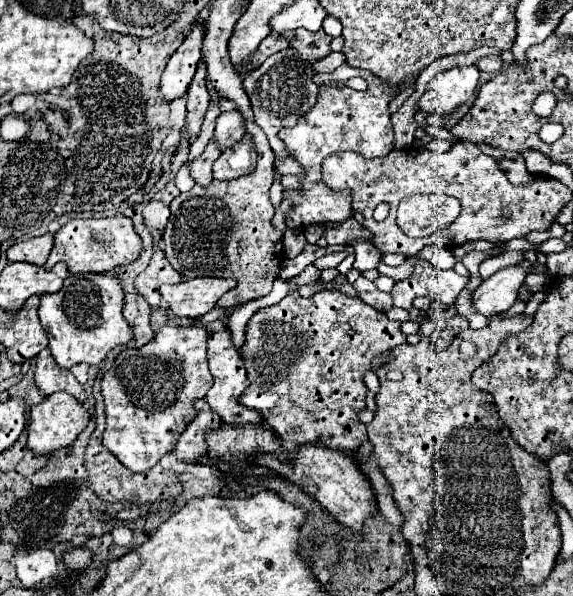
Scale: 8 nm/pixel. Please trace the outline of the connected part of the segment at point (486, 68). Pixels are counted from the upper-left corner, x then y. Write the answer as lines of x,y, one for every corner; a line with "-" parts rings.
485,56
481,60
477,60
477,68
483,72
499,72
501,70
501,58
499,56

